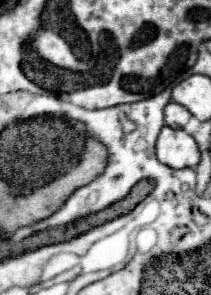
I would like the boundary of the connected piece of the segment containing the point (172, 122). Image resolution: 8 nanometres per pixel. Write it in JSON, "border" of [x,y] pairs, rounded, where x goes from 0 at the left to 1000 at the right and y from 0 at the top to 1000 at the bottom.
{"border":[[[796,346],[777,366],[777,414],[815,434],[872,434],[900,400],[910,400],[910,386],[834,346]]]}

